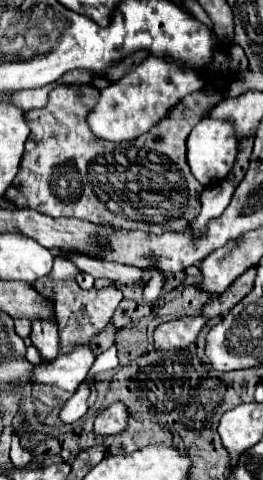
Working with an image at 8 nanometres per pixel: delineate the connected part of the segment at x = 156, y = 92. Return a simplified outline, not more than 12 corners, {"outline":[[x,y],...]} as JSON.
{"outline":[[161,58],[101,90],[97,138],[145,134],[205,78]]}

